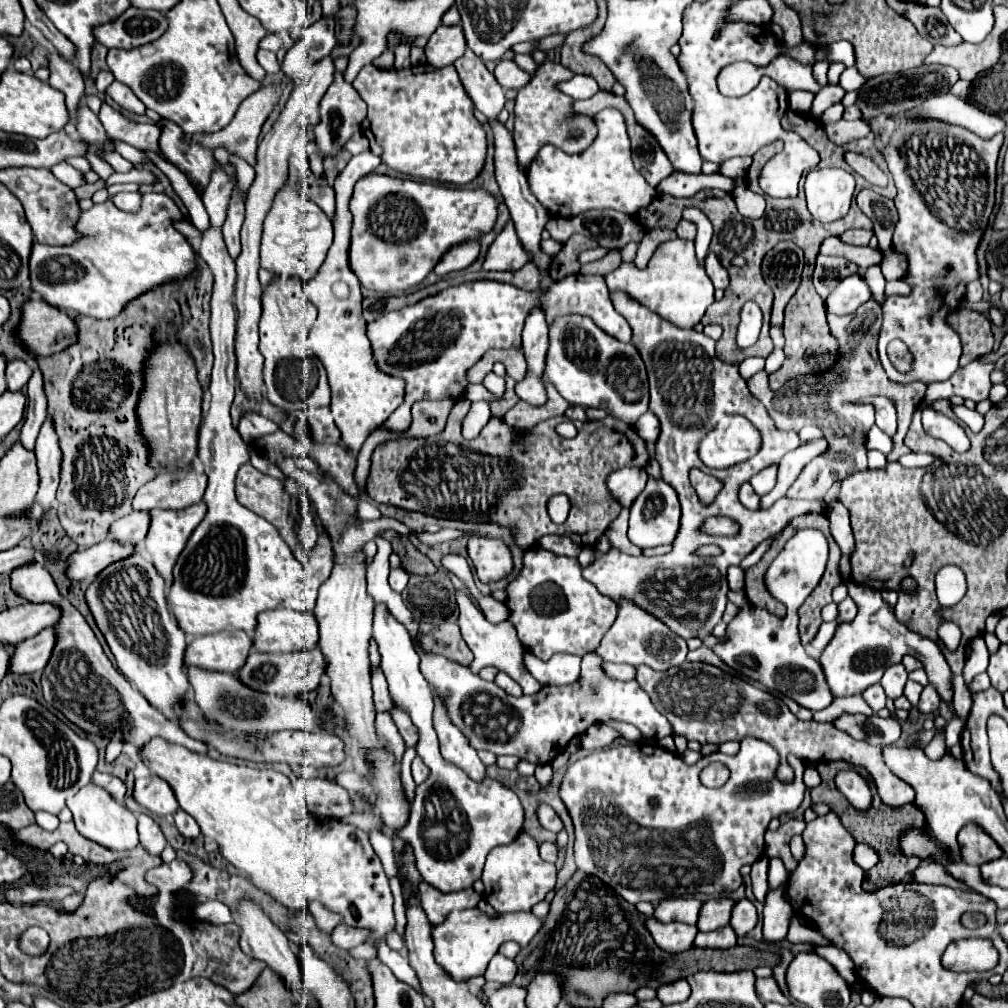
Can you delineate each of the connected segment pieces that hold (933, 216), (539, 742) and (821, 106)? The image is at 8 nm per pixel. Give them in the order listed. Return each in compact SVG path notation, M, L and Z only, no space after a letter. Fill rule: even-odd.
M901 116L885 120L883 130L876 136L877 146L883 142L887 144L883 152L897 186L895 208L899 212L899 222L893 234L893 250L907 256L907 274L901 280L911 286L911 294L893 295L886 299L882 307L879 356L889 380L897 384L915 380L923 384L941 382L951 378L959 368L961 338L947 322L947 316L959 310L959 304L967 292L967 284L979 280L975 252L995 208L997 158L1003 136L981 140L963 128L945 126L945 122L939 120L915 120ZM923 128L925 132L933 132L929 136L927 166L917 168L915 178L911 178L907 174L903 146L915 132L921 132ZM945 154L949 156L949 162L955 164L947 164L947 160L943 160ZM895 338L903 340L909 352L915 356L915 364L909 374L897 372L887 358L887 344Z
M381 534L375 536L375 544L379 550L367 572L369 594L375 602L381 600L383 604L387 604L393 616L409 630L413 646L421 658L421 674L427 678L435 692L441 692L441 696L445 696L449 718L453 720L453 724L457 724L457 728L461 728L461 732L465 732L475 750L489 750L497 756L511 754L533 764L549 764L567 748L571 738L583 734L595 722L605 724L611 720L637 726L645 738L661 740L665 736L673 736L669 720L653 706L651 698L645 694L645 690L641 690L637 680L623 682L607 676L603 670L603 660L595 652L583 656L581 680L569 686L543 686L537 694L521 698L513 698L505 690L497 688L495 682L479 678L479 674L473 674L469 666L457 664L441 654L425 652L423 646L417 642L419 624L415 616L403 604L401 594L391 590L387 582L389 554L393 552L391 544Z
M825 86L825 88L821 88L821 92L815 96L815 102L813 102L813 106L811 106L811 110L819 116L825 108L829 108L833 102L837 102L839 98L843 98L843 90L839 88L839 86Z

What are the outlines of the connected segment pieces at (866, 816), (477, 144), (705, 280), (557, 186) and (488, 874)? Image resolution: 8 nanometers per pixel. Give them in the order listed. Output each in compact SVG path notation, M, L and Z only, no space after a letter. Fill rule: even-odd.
M819 762L817 764L817 772L821 774L823 782L811 790L811 800L813 802L825 802L831 806L831 810L841 818L843 826L851 832L851 836L857 840L857 842L865 842L865 844L871 844L877 852L879 852L879 864L867 872L865 876L865 882L863 882L863 888L867 892L873 892L877 888L883 888L887 884L893 884L893 882L899 882L903 880L909 872L913 872L917 866L919 866L919 858L909 858L909 856L903 856L903 852L899 850L899 836L907 830L907 828L925 828L925 816L923 812L915 806L915 804L907 804L905 808L889 808L889 806L883 806L877 796L873 796L873 802L871 802L871 808L867 808L865 812L853 808L847 798L837 790L835 786L835 774L841 770L841 768L847 768L847 764L843 762ZM887 874L893 874L895 878L887 878Z
M365 64L357 74L353 88L369 108L367 118L361 124L361 132L369 138L371 152L377 154L391 170L413 178L451 182L457 186L469 184L483 170L487 158L487 134L473 116L473 100L465 92L453 64L443 68L419 64L409 70L379 70L373 64Z
M681 238L663 244L653 254L647 268L641 270L633 262L623 262L615 272L607 274L605 280L611 292L621 290L629 294L633 300L641 302L645 308L679 328L693 328L703 318L705 310L715 302L715 288L705 268L695 258L693 242Z
M605 108L595 116L595 122L599 136L583 154L569 156L563 150L547 144L529 166L527 180L533 194L541 204L545 204L545 208L549 208L551 216L569 218L591 208L611 208L623 214L635 214L641 206L651 204L651 200L657 196L657 190L633 166L631 142L623 114L615 108Z
M521 834L513 844L499 846L487 856L481 880L485 884L485 892L483 892L485 902L491 904L495 912L499 914L519 912L519 910L531 910L535 904L545 900L547 892L555 888L557 868L555 864L541 860L537 842L531 836Z

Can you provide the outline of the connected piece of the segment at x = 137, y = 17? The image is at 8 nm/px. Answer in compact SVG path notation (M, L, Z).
M129 8L117 20L97 28L95 38L107 48L137 48L161 38L167 26L163 12Z

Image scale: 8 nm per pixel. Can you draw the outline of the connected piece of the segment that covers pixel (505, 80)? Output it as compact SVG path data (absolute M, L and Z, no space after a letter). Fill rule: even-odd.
M501 60L495 68L495 78L503 88L523 88L525 84L529 84L529 80L533 78L531 74L527 74L525 70L521 70L515 60Z

